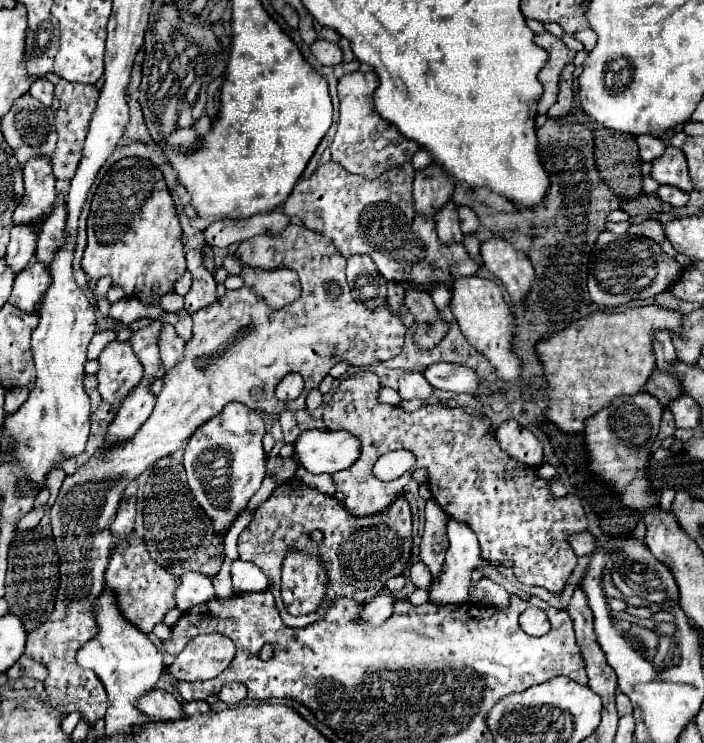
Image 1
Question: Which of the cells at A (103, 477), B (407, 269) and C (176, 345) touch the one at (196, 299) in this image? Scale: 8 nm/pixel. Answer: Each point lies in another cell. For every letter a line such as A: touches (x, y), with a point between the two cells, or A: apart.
A: touches (203, 307)
B: apart
C: apart

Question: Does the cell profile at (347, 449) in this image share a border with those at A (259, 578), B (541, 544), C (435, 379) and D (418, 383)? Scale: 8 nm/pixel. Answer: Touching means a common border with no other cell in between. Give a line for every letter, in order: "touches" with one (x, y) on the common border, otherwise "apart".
A: apart
B: touches (358, 450)
C: apart
D: apart

